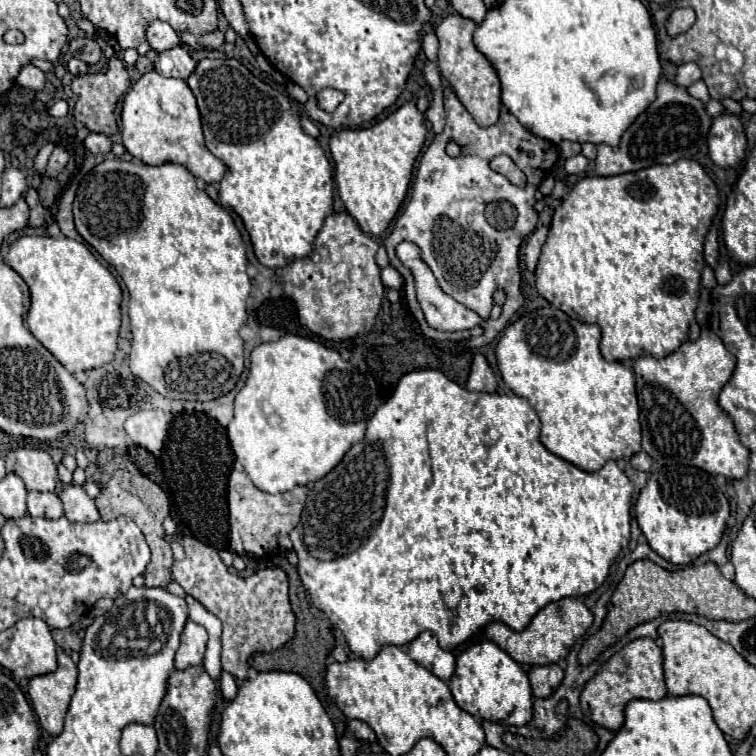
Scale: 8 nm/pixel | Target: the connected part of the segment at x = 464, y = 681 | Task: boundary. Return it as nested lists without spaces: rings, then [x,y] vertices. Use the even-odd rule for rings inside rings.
[[[481,641],[465,649],[457,657],[455,675],[449,679],[447,685],[451,689],[451,695],[455,697],[455,703],[477,719],[517,727],[531,721],[533,697],[527,673],[501,647],[491,641]]]

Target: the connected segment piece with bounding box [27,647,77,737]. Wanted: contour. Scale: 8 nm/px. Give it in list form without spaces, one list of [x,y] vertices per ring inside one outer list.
[[[61,647],[57,649],[57,661],[57,671],[31,677],[27,687],[41,729],[53,737],[63,731],[63,719],[77,685],[77,665]]]

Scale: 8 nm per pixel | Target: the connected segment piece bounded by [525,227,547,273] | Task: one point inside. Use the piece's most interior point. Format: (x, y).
(533, 248)

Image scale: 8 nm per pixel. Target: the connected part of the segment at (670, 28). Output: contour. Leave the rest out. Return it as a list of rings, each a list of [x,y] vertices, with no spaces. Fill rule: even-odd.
[[[681,7],[681,9],[675,9],[669,13],[665,29],[671,37],[677,37],[677,35],[689,31],[689,27],[693,23],[695,23],[695,11],[691,7]]]

